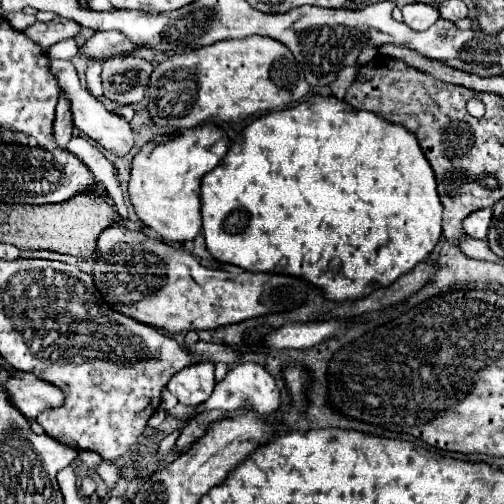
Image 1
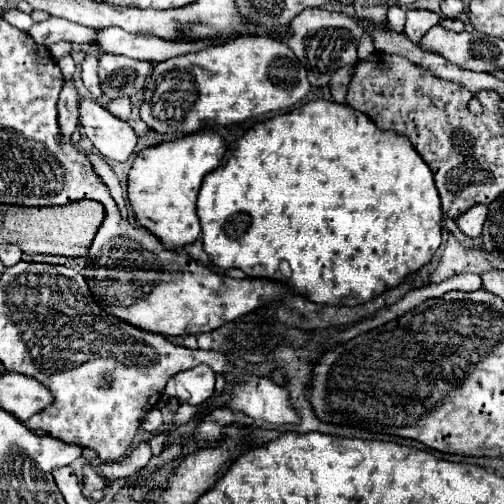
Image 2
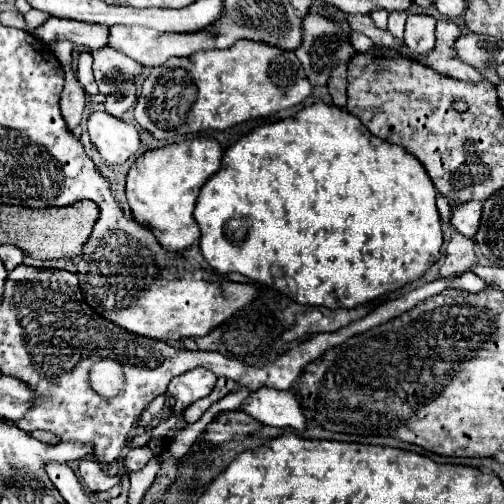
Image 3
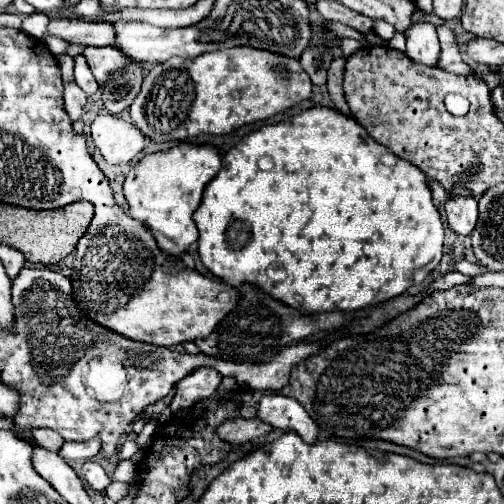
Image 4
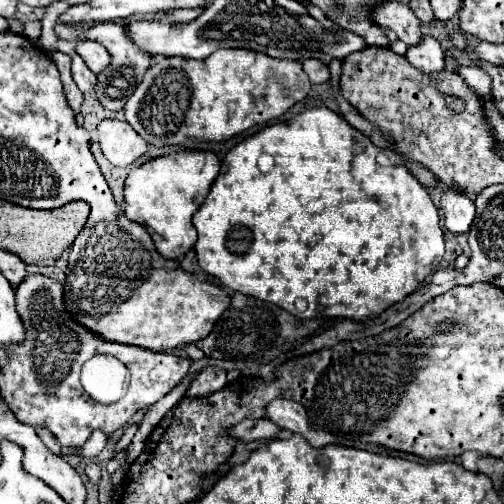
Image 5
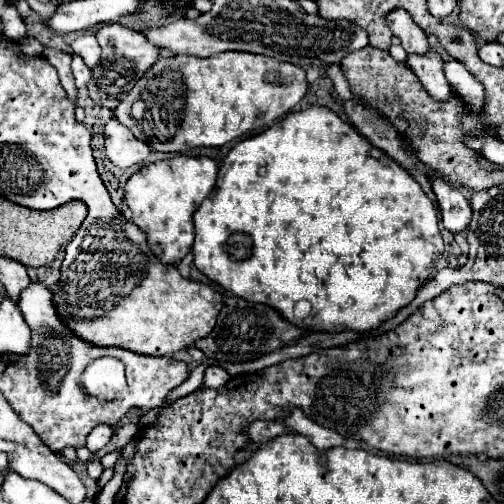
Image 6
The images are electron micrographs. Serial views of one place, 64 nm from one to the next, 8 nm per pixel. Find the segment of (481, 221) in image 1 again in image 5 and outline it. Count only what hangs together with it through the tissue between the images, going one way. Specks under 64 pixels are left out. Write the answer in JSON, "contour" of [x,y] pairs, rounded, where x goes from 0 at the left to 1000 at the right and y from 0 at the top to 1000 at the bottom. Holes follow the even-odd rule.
{"contour":[[[881,381],[877,385],[877,417],[881,417],[881,444],[901,464],[921,464],[940,440],[940,401],[909,381]]]}

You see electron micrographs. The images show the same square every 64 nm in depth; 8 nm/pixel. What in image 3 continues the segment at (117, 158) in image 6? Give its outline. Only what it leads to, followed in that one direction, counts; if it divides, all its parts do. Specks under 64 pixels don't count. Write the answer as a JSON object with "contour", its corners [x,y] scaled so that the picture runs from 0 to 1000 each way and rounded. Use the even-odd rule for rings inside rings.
{"contour":[[[179,222],[175,266],[198,310],[218,325],[246,325],[278,290],[270,254],[214,222]]]}

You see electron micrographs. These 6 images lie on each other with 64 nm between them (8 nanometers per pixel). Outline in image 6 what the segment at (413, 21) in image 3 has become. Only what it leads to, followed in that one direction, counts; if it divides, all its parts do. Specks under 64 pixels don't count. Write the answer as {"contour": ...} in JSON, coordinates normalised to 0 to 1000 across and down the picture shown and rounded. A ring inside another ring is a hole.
{"contour":[[[849,91],[841,107],[810,107],[806,127],[833,151],[833,163],[849,175],[849,187],[865,198],[889,198],[893,171],[881,151],[881,119],[865,95]]]}

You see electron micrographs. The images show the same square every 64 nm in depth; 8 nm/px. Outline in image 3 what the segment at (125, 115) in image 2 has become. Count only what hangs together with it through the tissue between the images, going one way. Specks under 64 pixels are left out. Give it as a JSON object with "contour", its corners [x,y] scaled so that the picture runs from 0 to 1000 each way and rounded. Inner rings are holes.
{"contour":[[[262,171],[262,175],[254,175],[254,179],[258,179],[258,187],[238,187],[242,194],[234,194],[234,187],[222,187],[222,190],[214,190],[214,194],[210,194],[206,214],[210,214],[222,230],[242,234],[242,230],[258,218],[262,202],[270,198],[270,190],[262,187],[262,183],[266,183],[266,171]]]}

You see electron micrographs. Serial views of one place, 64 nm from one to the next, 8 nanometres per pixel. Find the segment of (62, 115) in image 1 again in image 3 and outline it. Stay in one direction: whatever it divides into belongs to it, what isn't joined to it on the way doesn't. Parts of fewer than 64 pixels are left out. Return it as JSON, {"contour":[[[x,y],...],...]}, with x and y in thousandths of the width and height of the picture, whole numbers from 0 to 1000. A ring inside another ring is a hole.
{"contour":[[[131,135],[127,151],[131,151],[131,163],[127,163],[123,194],[119,194],[119,218],[123,218],[123,234],[135,250],[135,258],[147,258],[163,238],[171,198],[167,198],[167,179],[163,179],[159,163],[147,155],[147,143],[139,135]]]}

